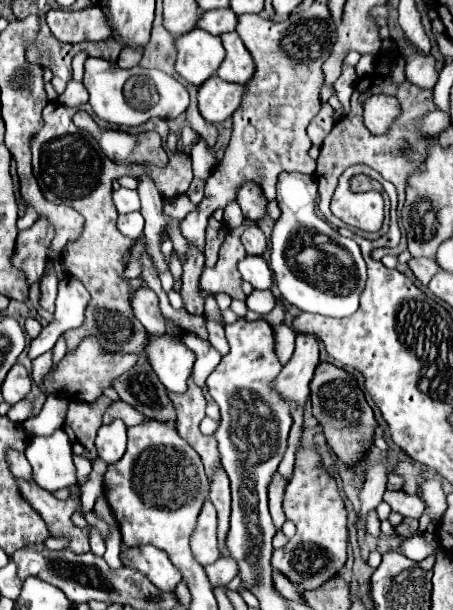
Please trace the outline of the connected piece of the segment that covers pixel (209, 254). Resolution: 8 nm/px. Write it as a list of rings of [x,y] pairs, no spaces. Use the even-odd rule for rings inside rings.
[[[213,217],[209,218],[205,234],[205,266],[214,266],[216,264],[218,248],[224,242],[228,232],[229,230],[223,222],[219,222]]]

